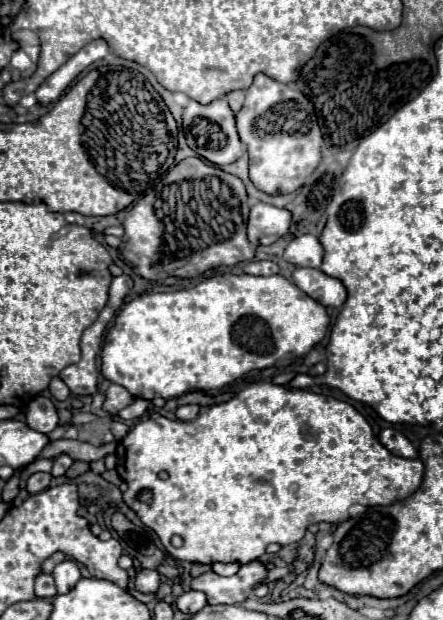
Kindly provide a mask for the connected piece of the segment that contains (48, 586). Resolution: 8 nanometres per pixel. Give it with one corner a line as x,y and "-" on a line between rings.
39,573
37,575
37,579
35,579
35,593
37,593
37,597
43,597
43,599
49,599
49,597
57,595
53,577
49,573

